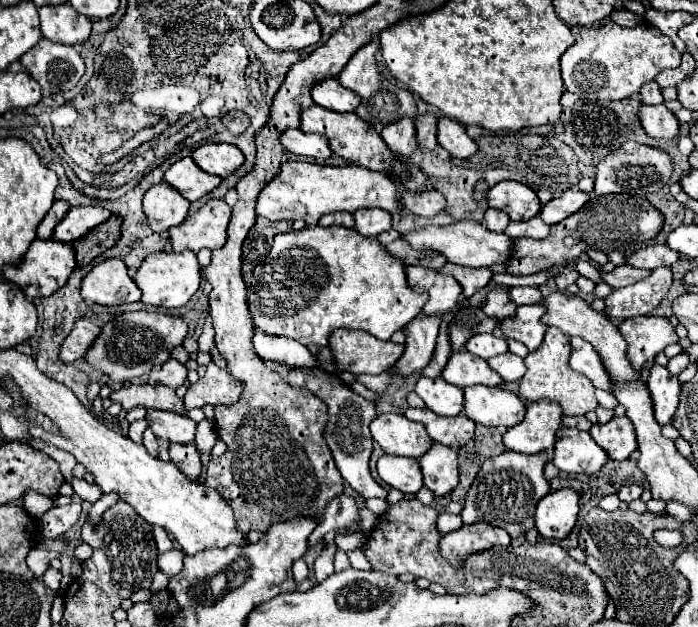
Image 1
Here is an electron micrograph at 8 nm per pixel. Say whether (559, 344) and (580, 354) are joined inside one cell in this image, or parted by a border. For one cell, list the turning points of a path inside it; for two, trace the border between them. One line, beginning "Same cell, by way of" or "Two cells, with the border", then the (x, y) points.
Two cells, with the border (570, 336), (569, 365), (575, 371), (588, 377), (596, 389)

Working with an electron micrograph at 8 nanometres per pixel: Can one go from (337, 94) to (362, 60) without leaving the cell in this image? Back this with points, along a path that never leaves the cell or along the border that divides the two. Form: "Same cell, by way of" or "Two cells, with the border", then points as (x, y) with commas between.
Two cells, with the border (337, 78), (343, 87), (350, 89), (360, 97), (360, 105), (355, 109), (355, 112)

